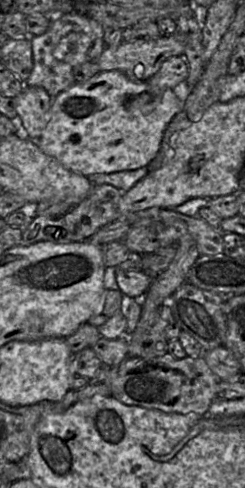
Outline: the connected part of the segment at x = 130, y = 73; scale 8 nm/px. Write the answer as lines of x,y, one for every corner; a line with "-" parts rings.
177,32
158,39
136,39
118,46
105,46
97,64
101,72
120,71
132,81
147,81
163,62
172,56
182,56
186,33

